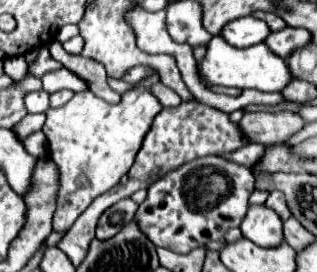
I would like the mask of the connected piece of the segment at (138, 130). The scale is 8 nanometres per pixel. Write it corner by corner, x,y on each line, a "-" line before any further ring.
157,74
141,84
135,84
131,92
123,96
119,104
111,105
89,90
77,92
65,106
45,110
43,132
49,140
49,156
59,168
61,188
57,198
57,212
53,216
53,230
69,230
71,224
85,212
85,208
109,188
113,188
121,176
129,172
135,156
149,132
155,116
161,112
159,100
153,100
149,84
157,82

